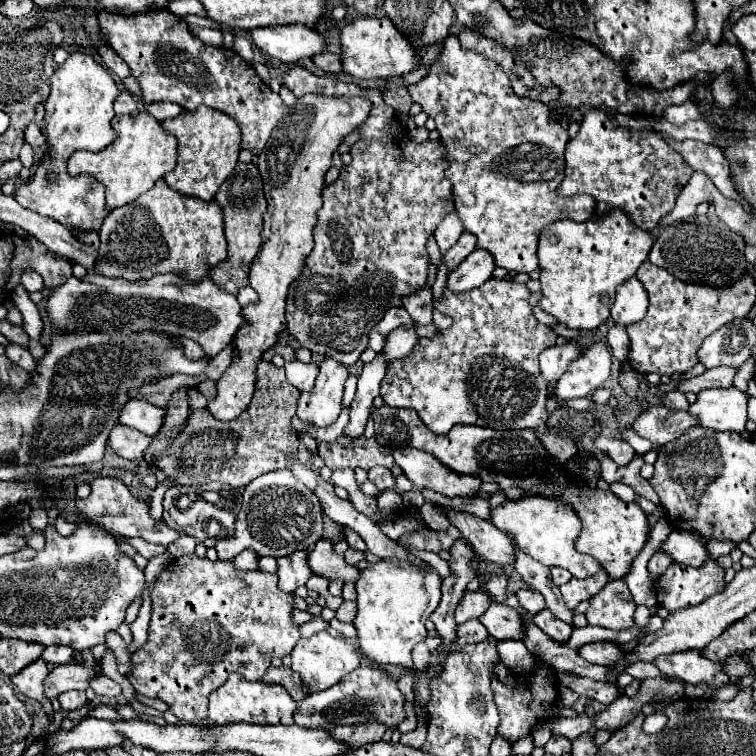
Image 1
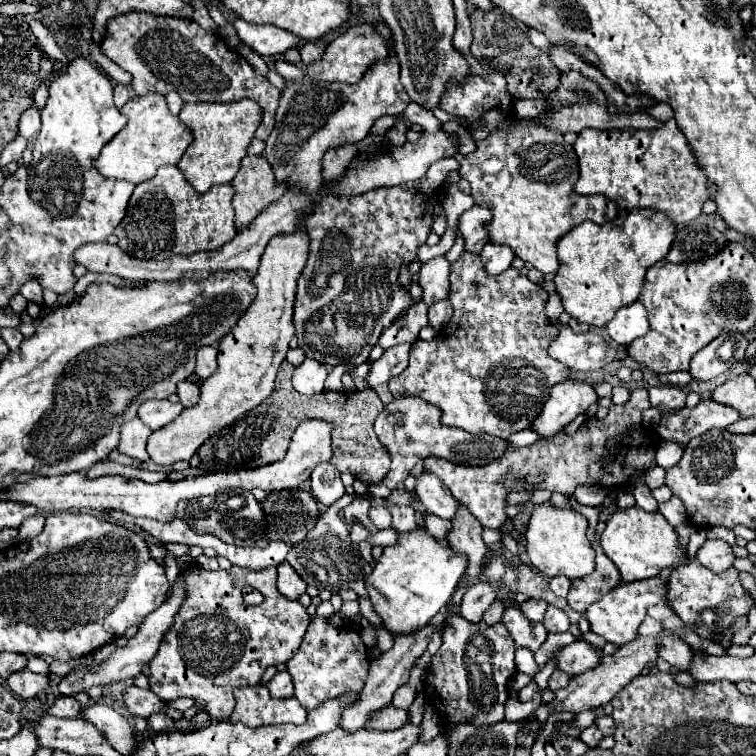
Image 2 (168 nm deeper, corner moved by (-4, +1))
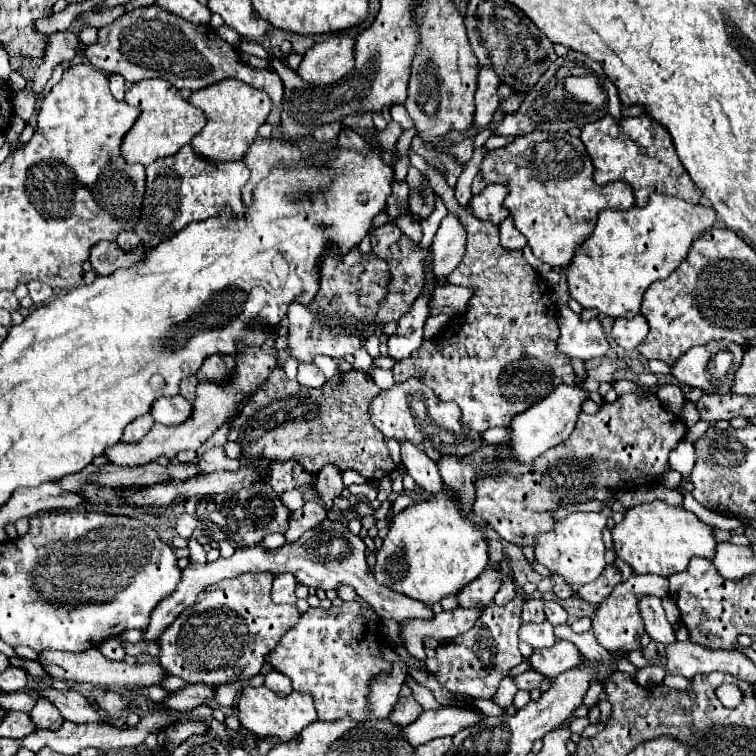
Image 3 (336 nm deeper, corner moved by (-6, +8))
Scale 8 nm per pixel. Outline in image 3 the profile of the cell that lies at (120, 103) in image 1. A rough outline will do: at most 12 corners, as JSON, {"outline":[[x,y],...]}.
{"outline":[[110,74],[110,92],[116,100],[124,100],[124,78]]}

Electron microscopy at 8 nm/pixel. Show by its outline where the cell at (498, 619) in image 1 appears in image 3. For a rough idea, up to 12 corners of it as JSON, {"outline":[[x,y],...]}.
{"outline":[[550,622],[522,624],[518,638],[534,650],[556,642]]}

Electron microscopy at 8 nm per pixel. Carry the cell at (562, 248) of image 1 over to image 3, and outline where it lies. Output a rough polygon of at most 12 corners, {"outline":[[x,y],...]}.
{"outline":[[662,194],[604,210],[566,266],[570,298],[636,316],[712,228]]}

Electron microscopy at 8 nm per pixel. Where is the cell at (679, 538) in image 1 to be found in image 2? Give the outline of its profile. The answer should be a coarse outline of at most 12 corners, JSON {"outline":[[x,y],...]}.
{"outline":[[708,539],[696,557],[714,573],[734,565],[732,547]]}

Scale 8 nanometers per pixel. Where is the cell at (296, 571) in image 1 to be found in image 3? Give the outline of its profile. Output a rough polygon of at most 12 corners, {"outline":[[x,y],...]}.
{"outline":[[290,572],[278,574],[272,600],[296,604],[298,580]]}

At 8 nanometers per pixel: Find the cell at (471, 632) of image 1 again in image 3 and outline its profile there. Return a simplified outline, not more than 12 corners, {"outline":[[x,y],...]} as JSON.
{"outline":[[510,578],[502,582],[494,602],[508,604],[516,596],[514,582]]}

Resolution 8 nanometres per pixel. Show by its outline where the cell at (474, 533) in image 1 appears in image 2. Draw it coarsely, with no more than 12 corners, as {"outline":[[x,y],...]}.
{"outline":[[432,473],[416,477],[416,495],[428,513],[452,519],[458,501]]}

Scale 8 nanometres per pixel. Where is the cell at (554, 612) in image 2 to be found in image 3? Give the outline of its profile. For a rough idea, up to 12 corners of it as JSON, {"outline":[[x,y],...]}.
{"outline":[[554,600],[544,604],[552,626],[566,624],[568,612]]}

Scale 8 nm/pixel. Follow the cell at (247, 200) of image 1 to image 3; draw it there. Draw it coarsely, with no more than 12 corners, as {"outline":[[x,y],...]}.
{"outline":[[256,138],[244,156],[252,178],[242,202],[254,202],[256,184],[284,162],[296,166],[302,152],[286,140]]}

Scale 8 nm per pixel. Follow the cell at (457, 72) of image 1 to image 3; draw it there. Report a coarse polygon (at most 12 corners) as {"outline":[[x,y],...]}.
{"outline":[[534,130],[486,150],[486,184],[534,256],[570,264],[630,186],[598,186],[580,138]]}

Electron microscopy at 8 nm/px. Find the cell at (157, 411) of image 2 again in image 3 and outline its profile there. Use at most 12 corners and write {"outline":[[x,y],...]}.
{"outline":[[180,394],[158,398],[154,422],[174,426],[190,416],[192,404]]}

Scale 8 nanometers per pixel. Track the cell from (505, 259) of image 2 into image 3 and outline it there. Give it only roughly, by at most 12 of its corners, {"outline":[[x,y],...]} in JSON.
{"outline":[[512,218],[500,226],[500,246],[522,250],[526,238],[516,230]]}

